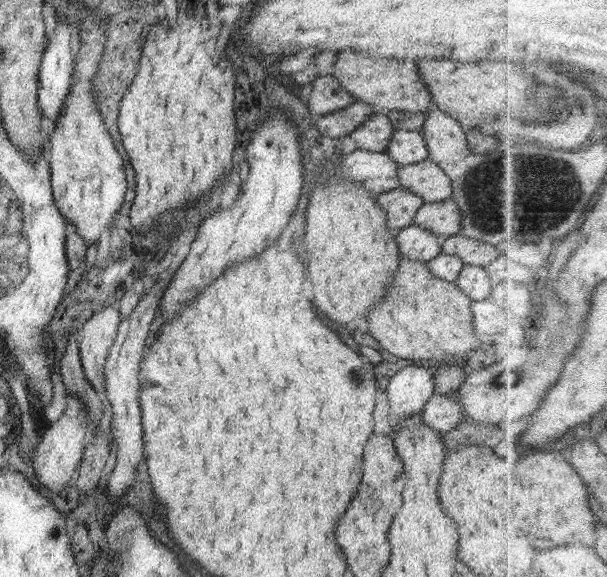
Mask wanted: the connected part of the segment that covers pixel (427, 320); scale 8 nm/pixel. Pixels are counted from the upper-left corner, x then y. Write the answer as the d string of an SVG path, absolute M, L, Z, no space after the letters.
M401 258L398 270L390 285L389 292L383 296L383 301L376 305L368 314L368 333L382 346L386 352L412 360L417 364L440 365L465 359L468 353L481 351L482 341L472 323L470 307L473 301L467 297L454 283L449 284L435 277L428 268L427 262Z

